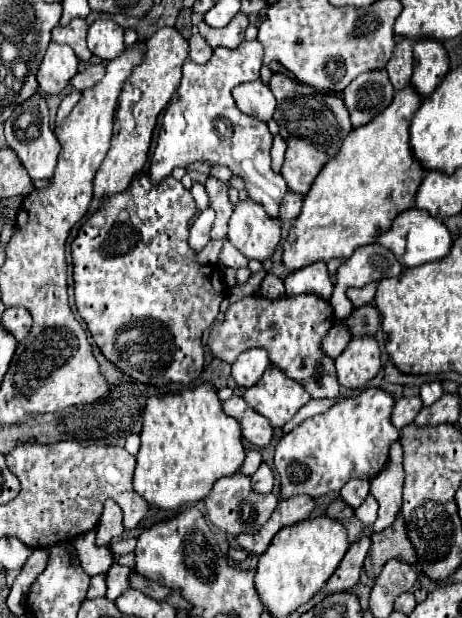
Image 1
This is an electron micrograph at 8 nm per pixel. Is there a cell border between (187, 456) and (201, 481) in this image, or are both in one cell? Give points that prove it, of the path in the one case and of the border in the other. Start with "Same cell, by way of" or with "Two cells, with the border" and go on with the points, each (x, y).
Same cell, by way of (202, 467)

